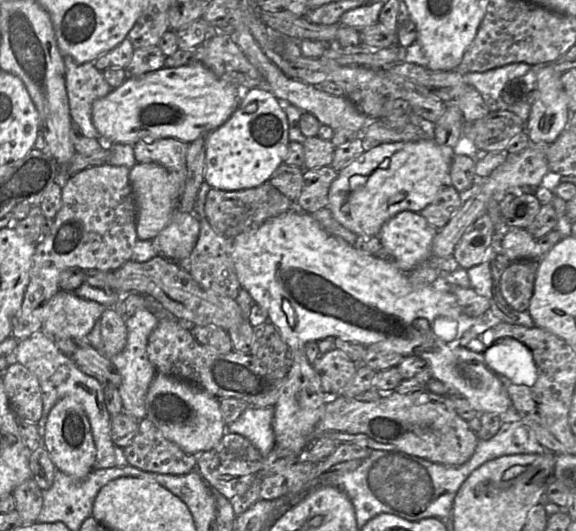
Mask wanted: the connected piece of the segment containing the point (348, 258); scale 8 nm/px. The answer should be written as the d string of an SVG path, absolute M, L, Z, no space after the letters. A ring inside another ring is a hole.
M297 208L236 236L232 244L232 260L241 289L246 290L254 303L266 311L267 321L278 329L293 351L293 363L287 369L274 405L272 428L275 447L292 450L291 456L301 455L302 459L306 441L324 414L326 402L332 395L326 395L322 390L313 363L305 356L305 344L327 337L355 341L378 352L418 356L428 363L433 378L443 382L452 394L464 397L479 415L490 412L502 417L516 416L501 377L486 363L484 353L469 348L469 343L488 330L493 319L497 319L490 315L490 309L489 313L478 317L464 314L450 290L437 290L431 285L413 286L409 273L402 272L393 262L360 253L342 238L327 233L310 213Z

